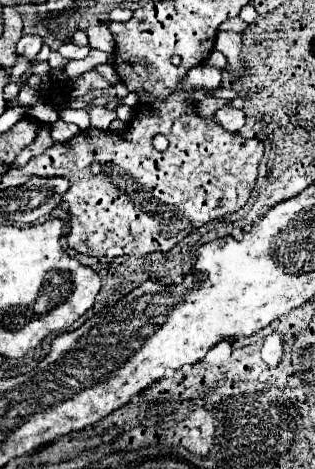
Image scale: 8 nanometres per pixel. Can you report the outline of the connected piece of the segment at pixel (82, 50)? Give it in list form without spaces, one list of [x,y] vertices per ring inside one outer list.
[[[65,42],[59,50],[57,50],[61,56],[65,56],[67,60],[75,60],[75,58],[85,58],[89,48],[87,46],[75,46],[73,42]]]

